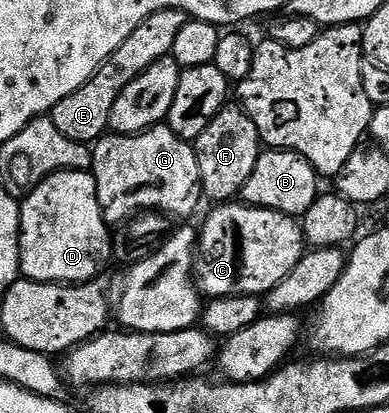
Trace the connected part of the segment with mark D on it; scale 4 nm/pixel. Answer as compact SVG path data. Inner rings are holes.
M57 171L33 188L19 206L18 260L21 276L34 283L93 282L103 273L108 263L113 262L114 237L102 215L96 181L90 171Z

